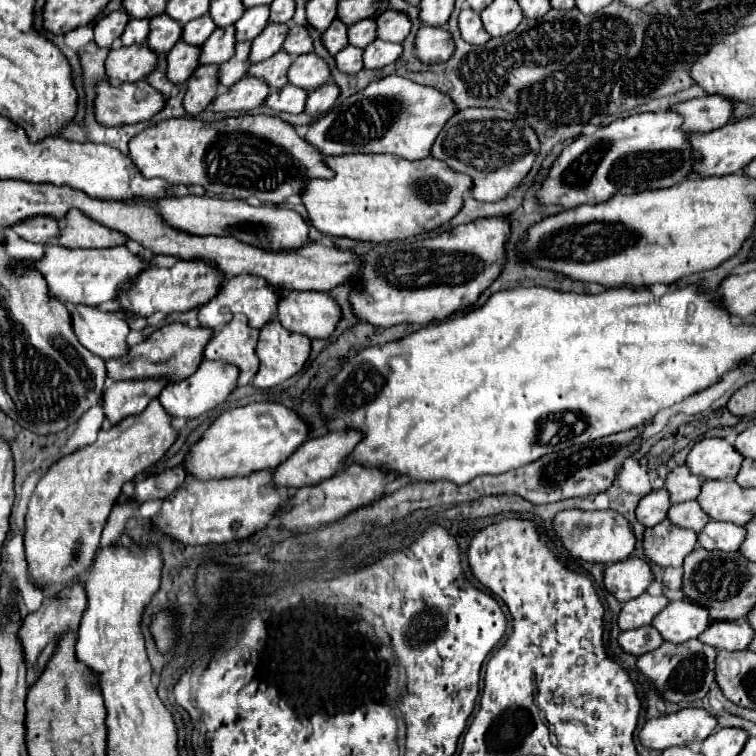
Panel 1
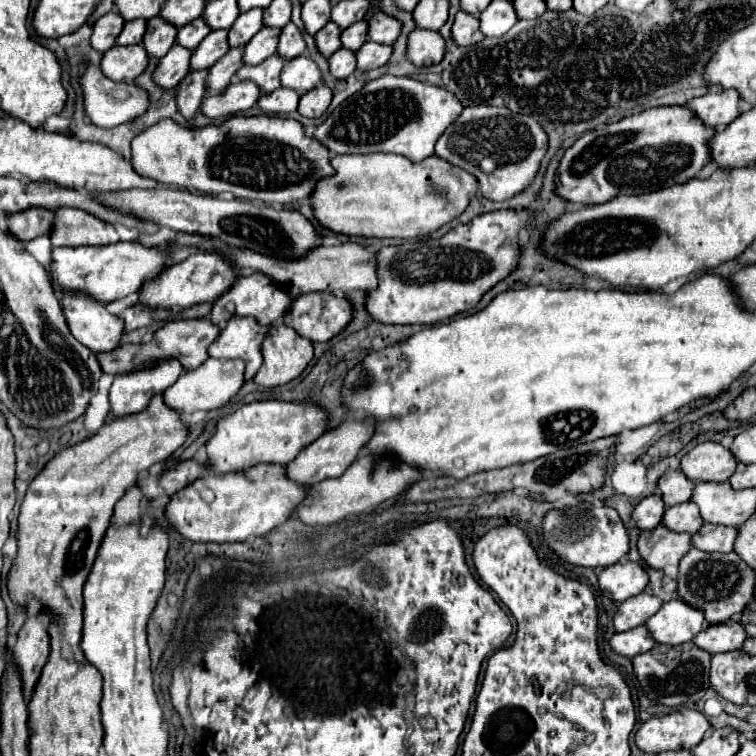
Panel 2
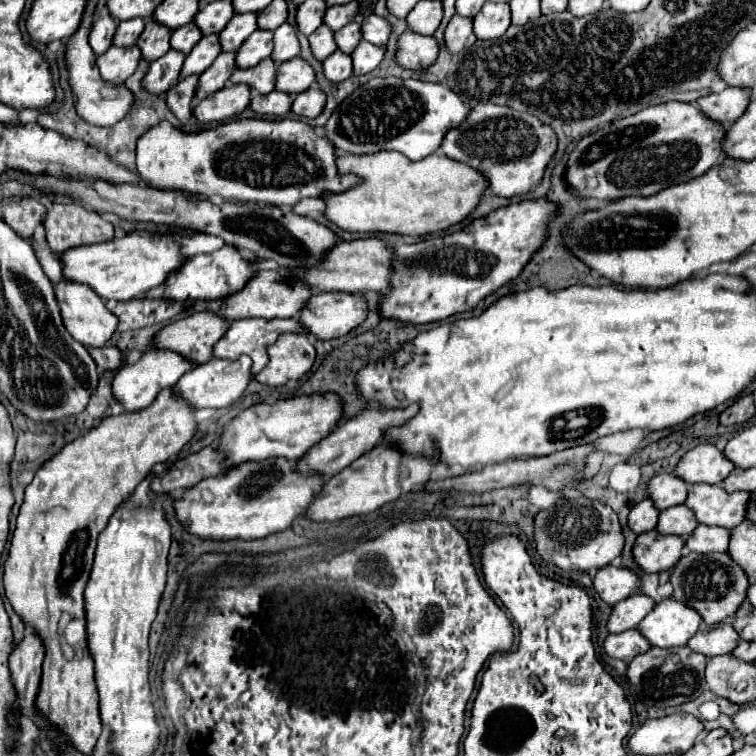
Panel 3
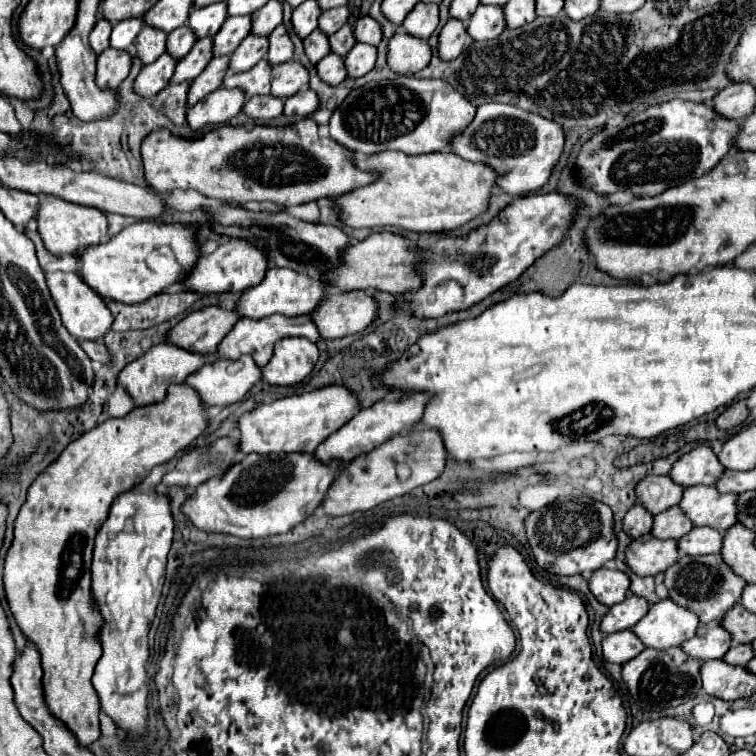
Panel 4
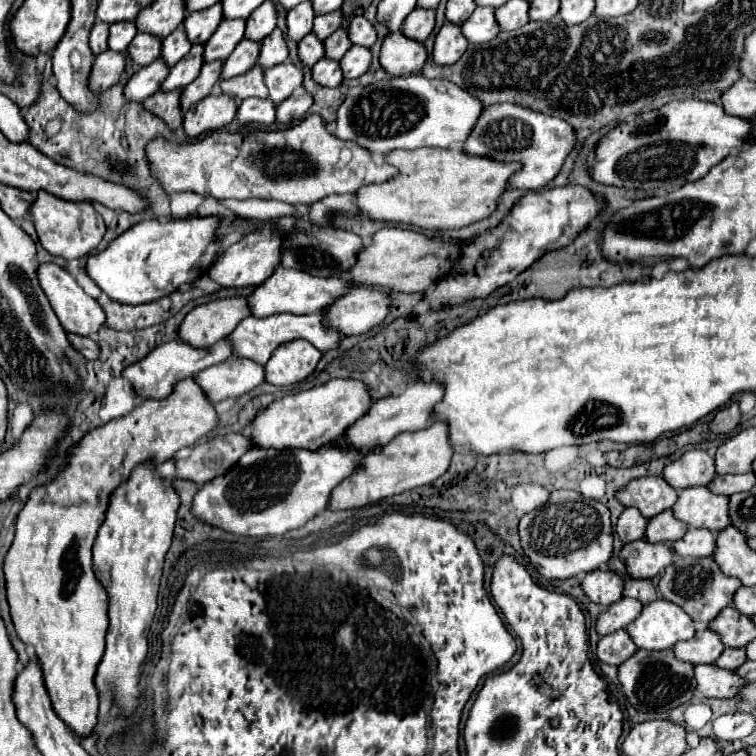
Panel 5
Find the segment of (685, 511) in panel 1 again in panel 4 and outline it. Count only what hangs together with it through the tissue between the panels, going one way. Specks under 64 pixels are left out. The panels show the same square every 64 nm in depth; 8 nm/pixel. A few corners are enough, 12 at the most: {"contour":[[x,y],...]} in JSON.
{"contour":[[678,506],[654,516],[650,534],[680,540],[692,522]]}

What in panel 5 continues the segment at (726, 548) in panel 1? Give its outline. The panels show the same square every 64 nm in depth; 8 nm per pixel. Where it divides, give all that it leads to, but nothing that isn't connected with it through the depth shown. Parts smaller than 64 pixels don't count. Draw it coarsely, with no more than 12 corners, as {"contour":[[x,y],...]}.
{"contour":[[688,528],[672,542],[678,556],[712,556],[716,534]]}

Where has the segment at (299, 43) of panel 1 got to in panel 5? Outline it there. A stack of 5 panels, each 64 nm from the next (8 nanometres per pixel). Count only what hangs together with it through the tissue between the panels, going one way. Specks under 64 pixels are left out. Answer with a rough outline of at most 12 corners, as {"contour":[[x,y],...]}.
{"contour":[[282,30],[262,40],[258,66],[272,68],[288,58]]}

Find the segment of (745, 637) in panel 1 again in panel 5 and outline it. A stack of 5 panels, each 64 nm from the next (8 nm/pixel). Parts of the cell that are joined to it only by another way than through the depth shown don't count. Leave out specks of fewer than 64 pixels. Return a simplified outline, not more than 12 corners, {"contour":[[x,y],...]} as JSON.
{"contour":[[714,632],[674,644],[682,662],[712,664],[724,650]]}

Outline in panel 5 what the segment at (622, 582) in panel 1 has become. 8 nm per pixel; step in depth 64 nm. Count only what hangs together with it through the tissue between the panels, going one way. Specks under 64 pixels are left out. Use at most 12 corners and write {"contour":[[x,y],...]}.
{"contour":[[610,570],[588,572],[580,586],[598,606],[622,598],[622,578]]}

